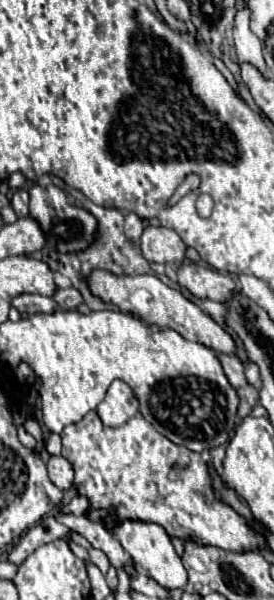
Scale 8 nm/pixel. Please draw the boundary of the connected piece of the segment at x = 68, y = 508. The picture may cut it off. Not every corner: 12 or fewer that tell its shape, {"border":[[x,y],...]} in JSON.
{"border":[[74,496],[60,514],[86,514],[88,500]]}

